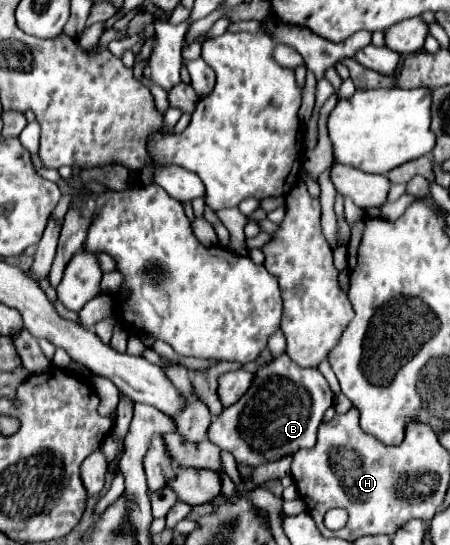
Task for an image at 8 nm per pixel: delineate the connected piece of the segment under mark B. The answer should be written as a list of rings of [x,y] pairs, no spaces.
[[[280,354],[254,374],[248,392],[236,404],[214,418],[208,428],[208,440],[230,452],[236,464],[256,468],[292,456],[298,450],[314,448],[318,426],[332,400],[334,394],[318,368],[300,368],[286,354]]]

